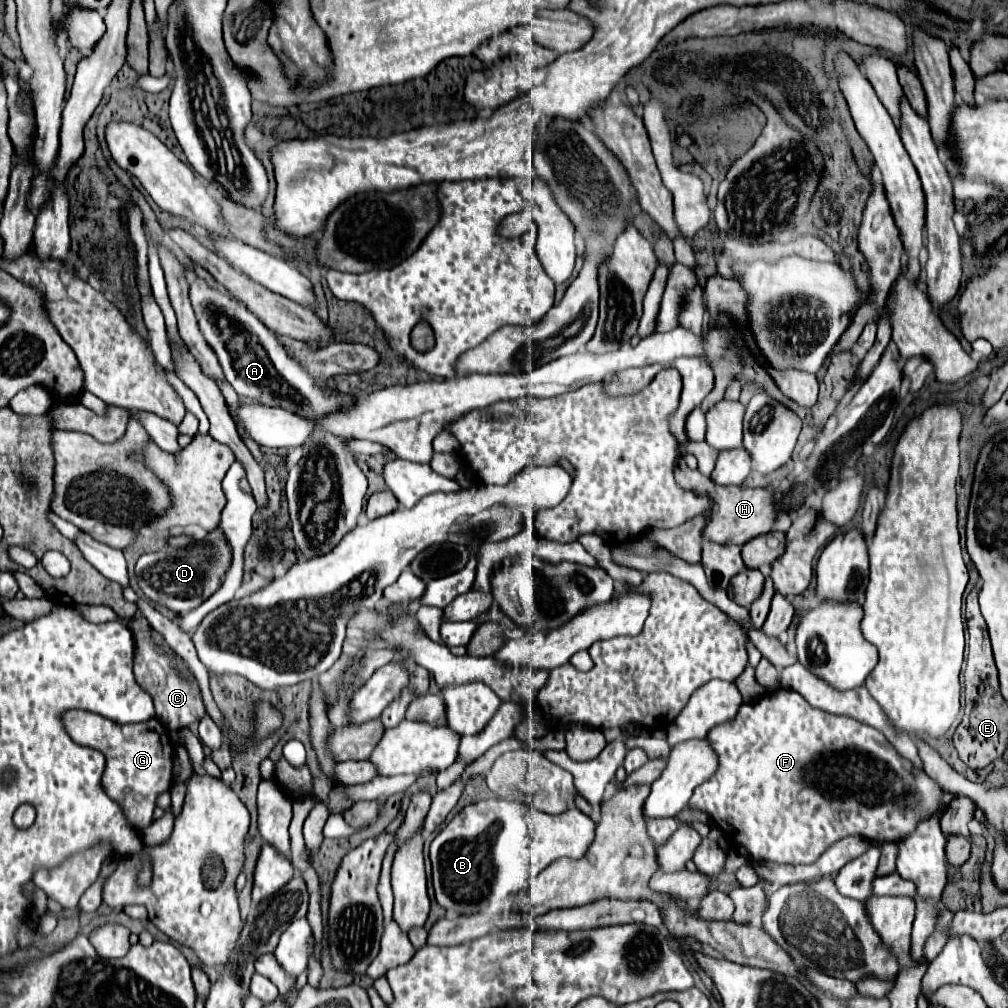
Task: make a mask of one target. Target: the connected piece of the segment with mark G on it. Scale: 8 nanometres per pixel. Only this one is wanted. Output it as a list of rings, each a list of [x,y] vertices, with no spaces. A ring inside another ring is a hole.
[[[68,710],[64,714],[64,726],[76,744],[100,750],[106,756],[106,770],[102,776],[106,794],[116,804],[120,804],[132,828],[146,828],[152,822],[156,796],[170,790],[172,784],[174,746],[170,742],[168,730],[160,724],[160,720],[152,718],[138,724],[116,724],[108,718],[102,718],[100,714],[86,710]]]

